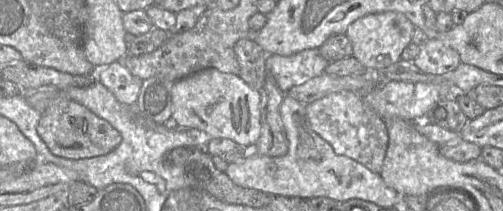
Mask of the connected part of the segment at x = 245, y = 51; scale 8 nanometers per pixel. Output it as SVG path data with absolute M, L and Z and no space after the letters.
M242 38L235 44L234 51L239 63L239 74L250 87L260 91L264 86L269 54L253 39Z

